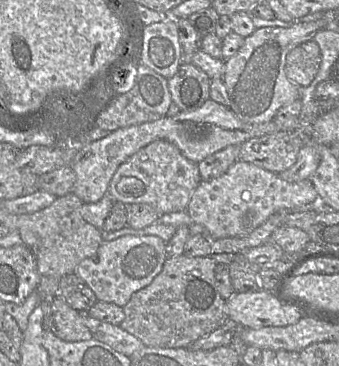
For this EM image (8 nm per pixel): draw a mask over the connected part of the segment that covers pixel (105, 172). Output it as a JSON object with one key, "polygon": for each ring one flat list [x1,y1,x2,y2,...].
{"polygon":[[206,100,202,106,192,111,180,111,173,117,163,117,153,122,120,128,110,132,103,139,84,146,70,162,76,175,74,193,83,203,95,203,108,192,109,183,118,167,132,155,156,140,174,144,189,161,198,164,212,154,230,146,256,137,281,131,274,120,265,123,247,123,239,119,230,109,213,101]]}

